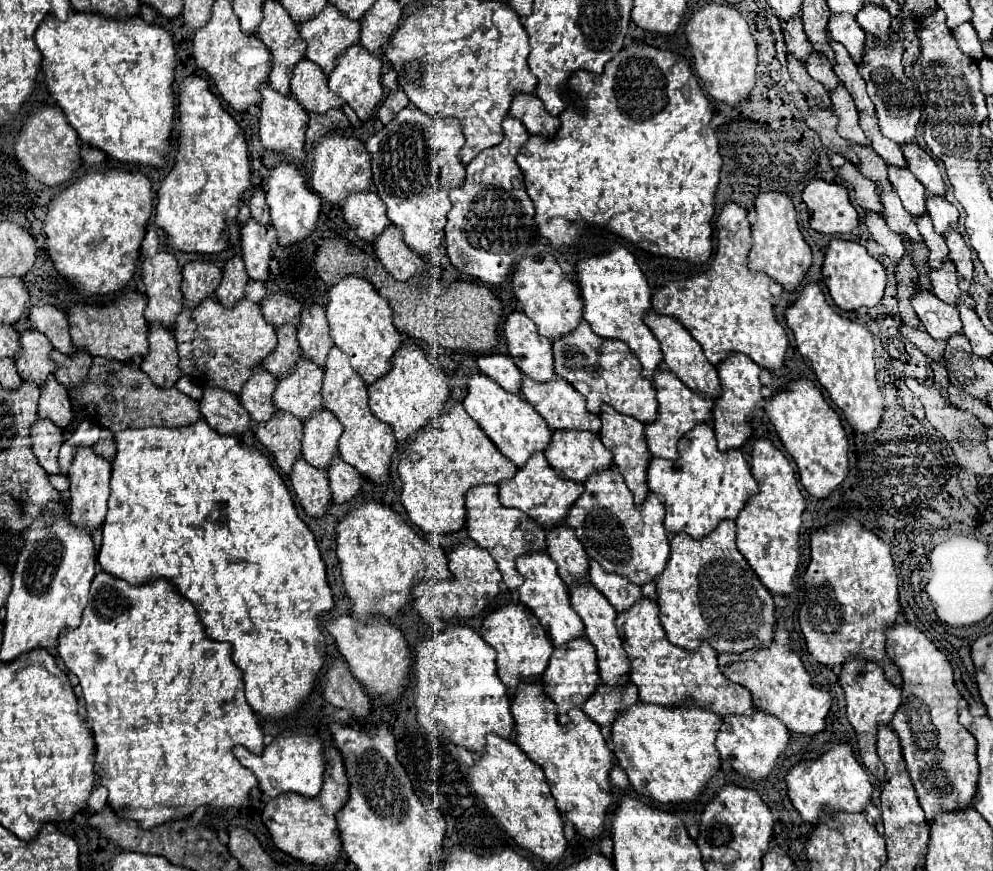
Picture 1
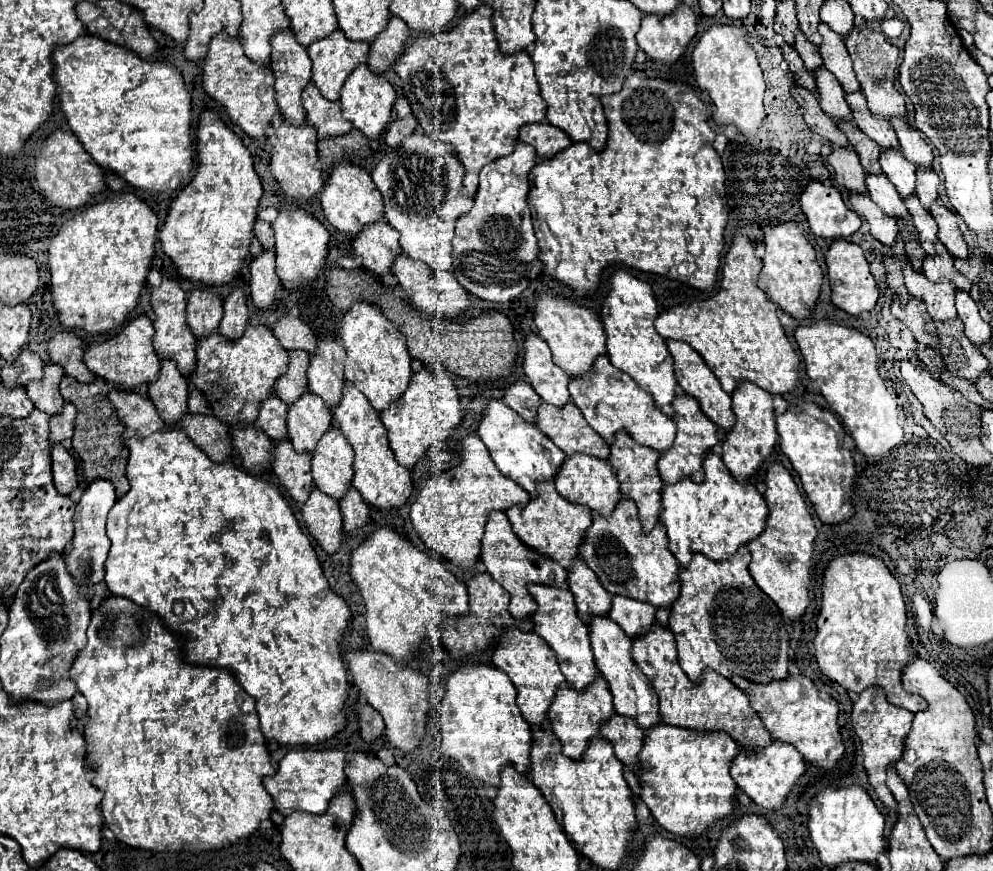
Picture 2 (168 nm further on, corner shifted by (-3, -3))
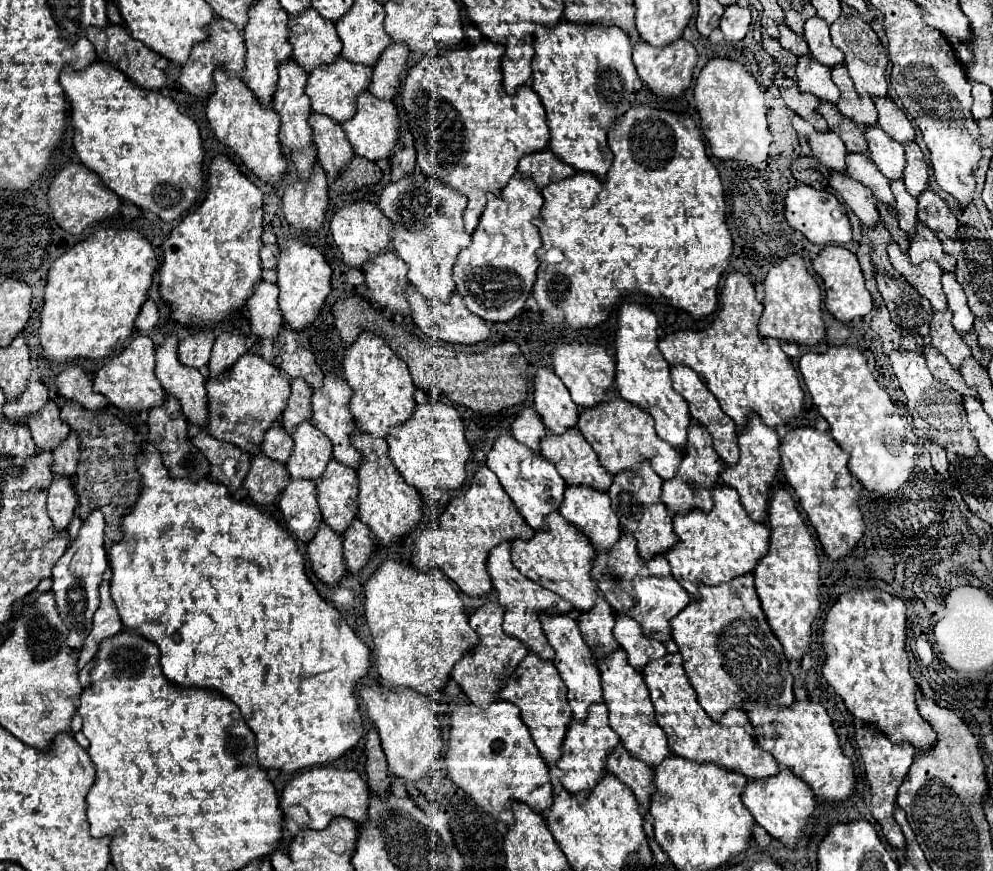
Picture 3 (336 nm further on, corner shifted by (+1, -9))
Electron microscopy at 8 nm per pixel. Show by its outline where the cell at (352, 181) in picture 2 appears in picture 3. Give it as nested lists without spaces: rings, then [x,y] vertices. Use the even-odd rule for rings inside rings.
[[[352,201],[344,205],[330,221],[330,231],[334,235],[334,241],[338,249],[342,251],[342,261],[348,267],[362,269],[368,261],[372,261],[376,255],[394,251],[392,245],[392,223],[380,213],[380,209],[366,201]]]

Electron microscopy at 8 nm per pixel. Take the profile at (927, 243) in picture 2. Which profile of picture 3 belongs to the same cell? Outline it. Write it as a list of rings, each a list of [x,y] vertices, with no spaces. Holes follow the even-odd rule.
[[[894,179],[890,185],[892,185],[892,193],[896,197],[896,211],[898,211],[900,229],[912,235],[916,229],[916,199],[906,191],[902,179]]]

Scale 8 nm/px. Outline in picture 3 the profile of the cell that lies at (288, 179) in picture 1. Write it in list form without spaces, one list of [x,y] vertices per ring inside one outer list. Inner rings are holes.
[[[288,239],[280,245],[280,259],[278,259],[276,273],[278,273],[278,287],[280,287],[278,303],[282,309],[282,317],[290,329],[302,331],[316,321],[316,317],[320,315],[320,311],[326,303],[328,293],[332,291],[332,285],[330,285],[332,269],[326,263],[322,251],[310,247],[302,241]]]

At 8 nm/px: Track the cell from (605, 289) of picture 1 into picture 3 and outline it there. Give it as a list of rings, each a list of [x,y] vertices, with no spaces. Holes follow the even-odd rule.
[[[624,303],[618,315],[616,331],[616,387],[624,401],[640,407],[656,421],[656,433],[674,449],[686,451],[688,427],[692,423],[688,403],[674,391],[670,367],[658,351],[658,321],[656,315],[638,303]]]

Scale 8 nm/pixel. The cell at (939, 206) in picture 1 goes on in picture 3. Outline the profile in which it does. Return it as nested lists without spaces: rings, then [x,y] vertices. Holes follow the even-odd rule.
[[[910,141],[904,145],[906,151],[906,169],[904,169],[904,183],[910,195],[920,195],[928,187],[928,167],[924,163],[920,147]]]

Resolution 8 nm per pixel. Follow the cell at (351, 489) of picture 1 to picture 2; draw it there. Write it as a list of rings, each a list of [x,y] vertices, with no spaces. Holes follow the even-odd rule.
[[[348,487],[346,495],[340,499],[340,513],[344,519],[344,531],[354,531],[368,521],[370,507],[364,503],[362,495],[358,495],[354,487]]]

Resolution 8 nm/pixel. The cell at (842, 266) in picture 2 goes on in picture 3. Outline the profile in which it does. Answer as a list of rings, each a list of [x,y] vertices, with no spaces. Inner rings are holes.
[[[828,245],[820,251],[820,255],[812,261],[812,269],[822,277],[824,289],[826,289],[826,309],[838,319],[838,321],[852,321],[854,317],[864,317],[872,311],[872,297],[864,287],[864,275],[860,271],[858,259],[852,251],[840,245]]]

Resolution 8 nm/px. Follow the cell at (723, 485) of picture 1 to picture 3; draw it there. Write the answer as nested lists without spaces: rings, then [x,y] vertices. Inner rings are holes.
[[[726,485],[714,487],[714,509],[710,513],[694,509],[686,515],[674,515],[674,533],[680,541],[668,551],[666,559],[670,561],[674,579],[692,595],[694,601],[700,601],[700,585],[712,587],[754,573],[754,567],[770,547],[770,529],[754,523],[744,511],[738,493]]]

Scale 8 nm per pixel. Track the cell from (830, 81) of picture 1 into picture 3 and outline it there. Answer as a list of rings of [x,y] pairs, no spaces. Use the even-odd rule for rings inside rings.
[[[780,23],[778,29],[780,29],[780,39],[778,39],[778,41],[780,41],[780,45],[782,45],[784,49],[792,51],[796,57],[800,57],[800,55],[810,55],[808,45],[806,45],[806,41],[804,41],[802,35],[794,33],[794,31],[788,29],[784,23]]]

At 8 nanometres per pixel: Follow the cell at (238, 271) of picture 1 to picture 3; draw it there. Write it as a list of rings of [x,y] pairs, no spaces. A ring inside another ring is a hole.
[[[234,333],[218,335],[214,341],[210,363],[208,363],[210,377],[212,379],[222,377],[222,373],[228,371],[244,353],[248,353],[244,335],[234,335]]]

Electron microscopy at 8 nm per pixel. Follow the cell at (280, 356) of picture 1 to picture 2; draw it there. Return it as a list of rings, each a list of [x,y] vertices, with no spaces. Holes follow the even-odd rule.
[[[290,351],[288,353],[290,357],[290,363],[288,363],[288,369],[284,375],[280,375],[276,379],[276,385],[274,385],[274,393],[284,401],[284,403],[294,403],[294,399],[298,399],[298,395],[302,391],[306,391],[308,387],[308,379],[306,379],[306,369],[308,369],[308,359],[310,359],[310,353],[308,351]]]

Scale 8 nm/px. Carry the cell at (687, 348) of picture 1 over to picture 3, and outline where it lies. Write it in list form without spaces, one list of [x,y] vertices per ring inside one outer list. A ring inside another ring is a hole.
[[[676,365],[676,367],[672,367],[670,371],[672,371],[674,389],[686,399],[686,403],[688,403],[688,407],[690,407],[690,413],[692,413],[692,419],[694,419],[696,423],[700,423],[702,427],[708,429],[708,433],[710,433],[712,439],[714,439],[714,449],[718,451],[718,455],[724,459],[724,463],[726,463],[728,467],[734,467],[734,465],[738,463],[738,457],[740,457],[740,453],[738,453],[738,435],[736,435],[736,425],[734,425],[734,421],[720,409],[720,405],[718,405],[718,401],[714,399],[714,395],[706,389],[706,385],[700,381],[700,377],[698,377],[692,369],[682,367],[682,365]]]

